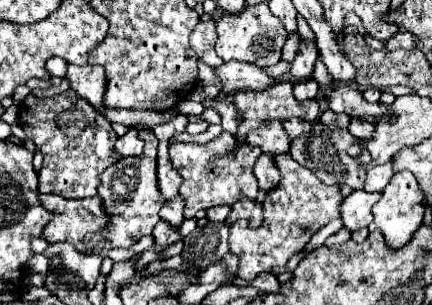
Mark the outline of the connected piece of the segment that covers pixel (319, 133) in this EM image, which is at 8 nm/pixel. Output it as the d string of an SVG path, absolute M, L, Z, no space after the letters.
M319 120L311 124L311 132L299 138L291 140L291 156L295 158L295 162L299 162L301 166L309 168L319 180L323 180L325 184L349 184L353 190L363 188L365 182L365 170L363 166L369 162L367 154L359 156L359 162L355 162L355 158L351 158L347 154L347 146L351 146L351 142L357 142L355 136L349 134L349 130L345 128L335 128L335 126L323 126Z

